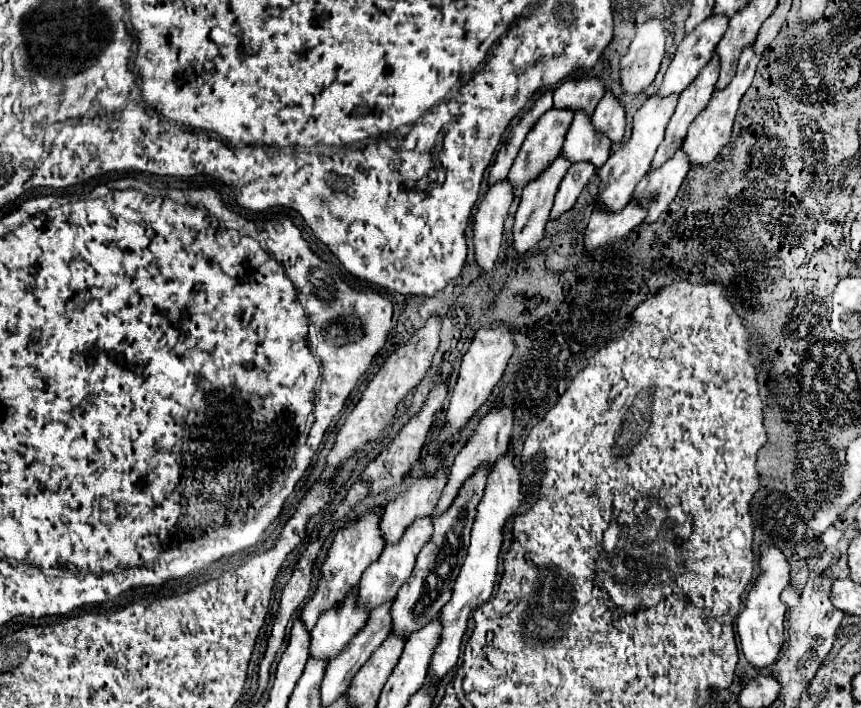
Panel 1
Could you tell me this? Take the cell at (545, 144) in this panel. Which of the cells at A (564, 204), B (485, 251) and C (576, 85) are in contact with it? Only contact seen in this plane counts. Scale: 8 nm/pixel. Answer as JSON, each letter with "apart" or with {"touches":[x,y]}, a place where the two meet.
{"A":"apart","B":{"touches":[511,184]},"C":{"touches":[564,107]}}

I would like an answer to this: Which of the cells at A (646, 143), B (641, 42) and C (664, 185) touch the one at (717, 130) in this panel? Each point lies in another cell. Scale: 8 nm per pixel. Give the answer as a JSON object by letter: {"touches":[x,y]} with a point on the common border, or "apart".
{"A":"apart","B":"apart","C":{"touches":[687,155]}}

